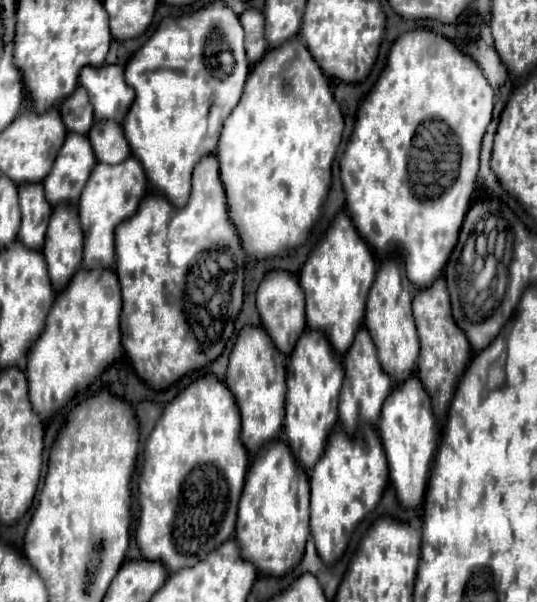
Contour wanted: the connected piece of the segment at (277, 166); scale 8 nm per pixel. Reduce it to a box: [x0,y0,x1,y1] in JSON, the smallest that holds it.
[216,38,344,260]

